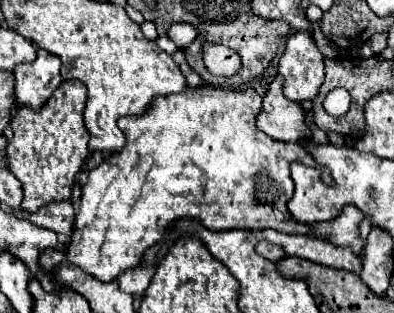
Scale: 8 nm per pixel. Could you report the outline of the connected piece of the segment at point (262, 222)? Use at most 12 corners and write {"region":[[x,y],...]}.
{"region":[[204,85],[122,117],[90,171],[70,263],[138,267],[172,221],[312,233],[362,257],[364,213],[292,219],[302,145],[262,97]]}

